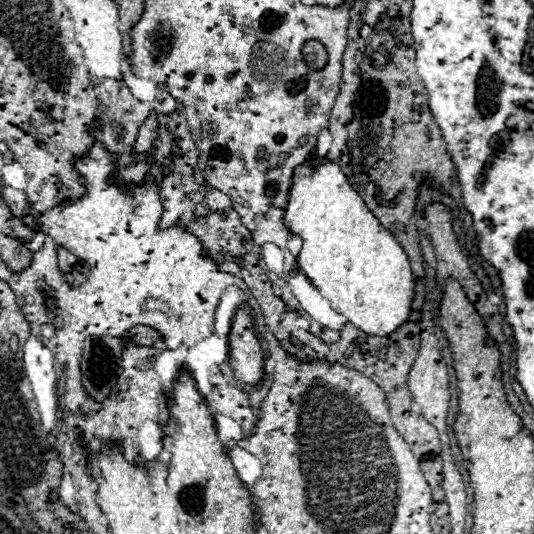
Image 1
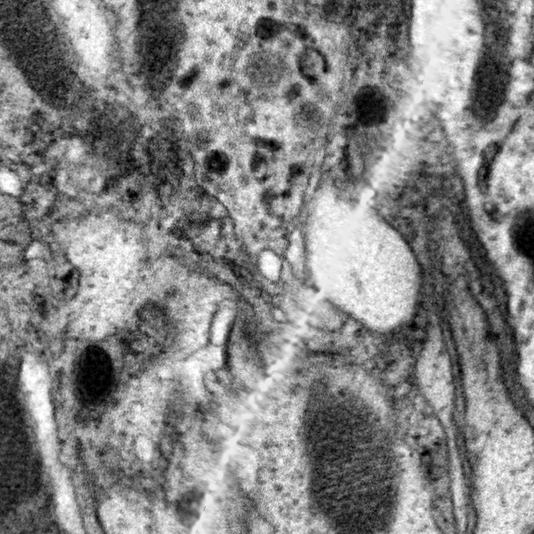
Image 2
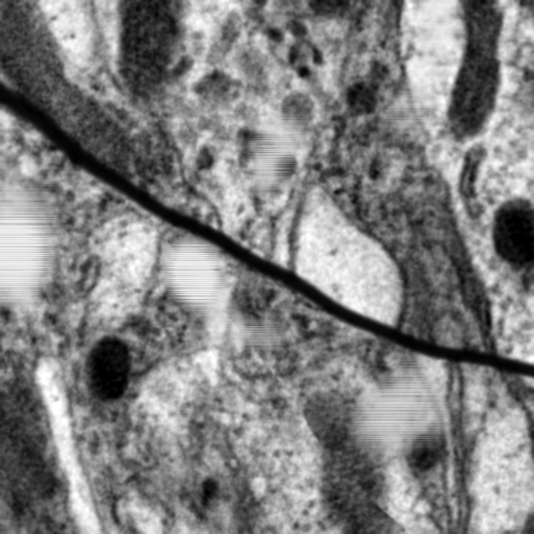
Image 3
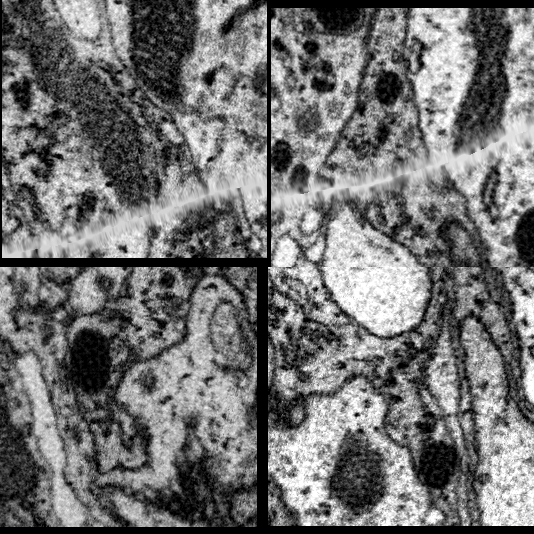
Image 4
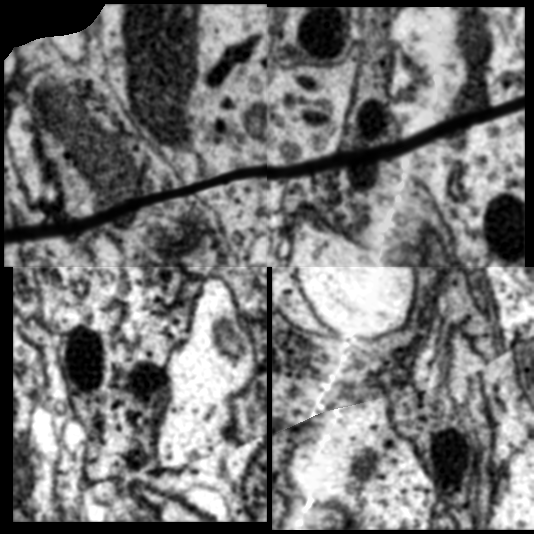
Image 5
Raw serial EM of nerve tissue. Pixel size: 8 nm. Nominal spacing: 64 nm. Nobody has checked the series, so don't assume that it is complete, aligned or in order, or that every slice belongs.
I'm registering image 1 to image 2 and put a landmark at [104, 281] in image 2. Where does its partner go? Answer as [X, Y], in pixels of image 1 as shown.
[107, 274]

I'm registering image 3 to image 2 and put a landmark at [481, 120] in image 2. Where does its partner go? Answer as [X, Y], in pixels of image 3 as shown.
[466, 123]

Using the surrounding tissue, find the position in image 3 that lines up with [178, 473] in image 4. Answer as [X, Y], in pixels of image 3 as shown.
[195, 481]

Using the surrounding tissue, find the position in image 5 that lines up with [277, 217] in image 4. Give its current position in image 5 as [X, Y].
[253, 216]

